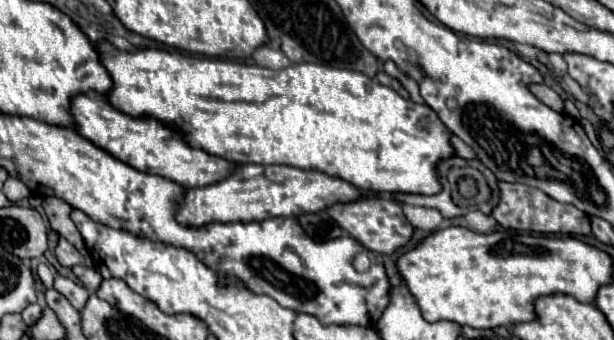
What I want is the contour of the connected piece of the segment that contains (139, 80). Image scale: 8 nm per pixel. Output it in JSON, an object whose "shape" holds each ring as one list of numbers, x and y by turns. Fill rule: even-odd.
{"shape":[[99,43,99,55,101,61,105,65,105,69,109,71,111,79,113,79,113,89,107,95,109,103,115,109,121,109,123,113,129,113,131,117,141,117,141,115,149,115,155,117,179,131,183,131,185,141,189,141,189,145,205,149,211,155,219,155,223,159,235,161,235,163,279,163,279,165,291,165,291,167,299,167,299,169,319,169,323,173,329,173,333,177,341,177,365,191,373,191,373,193,421,193,421,195,433,195,441,191,441,185,437,181,437,173,433,173,433,165,437,165,437,161,441,161,441,157,451,157,453,155,453,147,449,143,451,133,447,131,447,127,439,121,437,113,427,107,427,105,417,105,409,99,403,99,399,93,395,93,393,89,379,85,375,79,369,79,367,75,359,73,359,71,347,71,347,69,335,69,335,67,325,67,325,65,317,65,317,63,297,63,297,65,289,65,285,69,265,69,265,67,257,67,257,65,247,65,247,63,235,63,235,61,223,61,223,59,209,59,209,57,189,57,185,53,179,51,163,51,163,49,141,49,139,53,129,53,129,51,119,51,115,49,111,43],[419,121,427,121,429,129,419,127]]}

